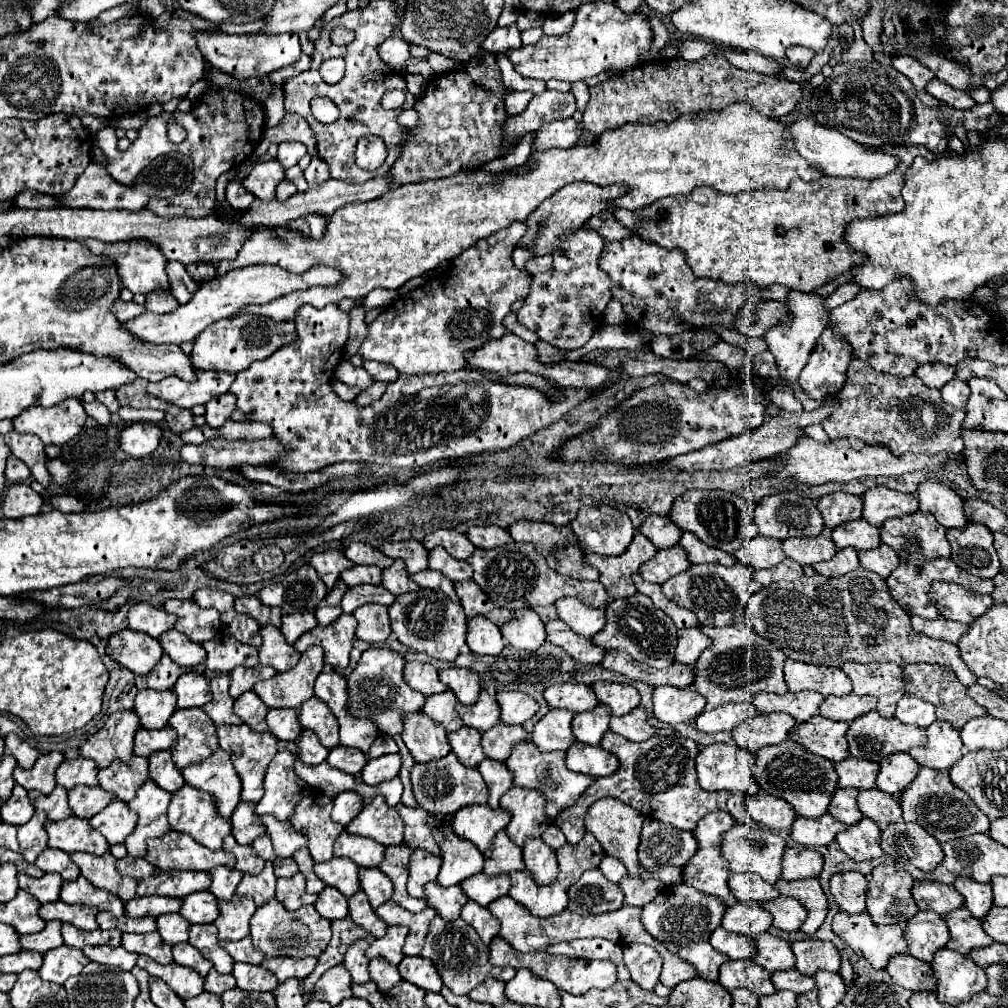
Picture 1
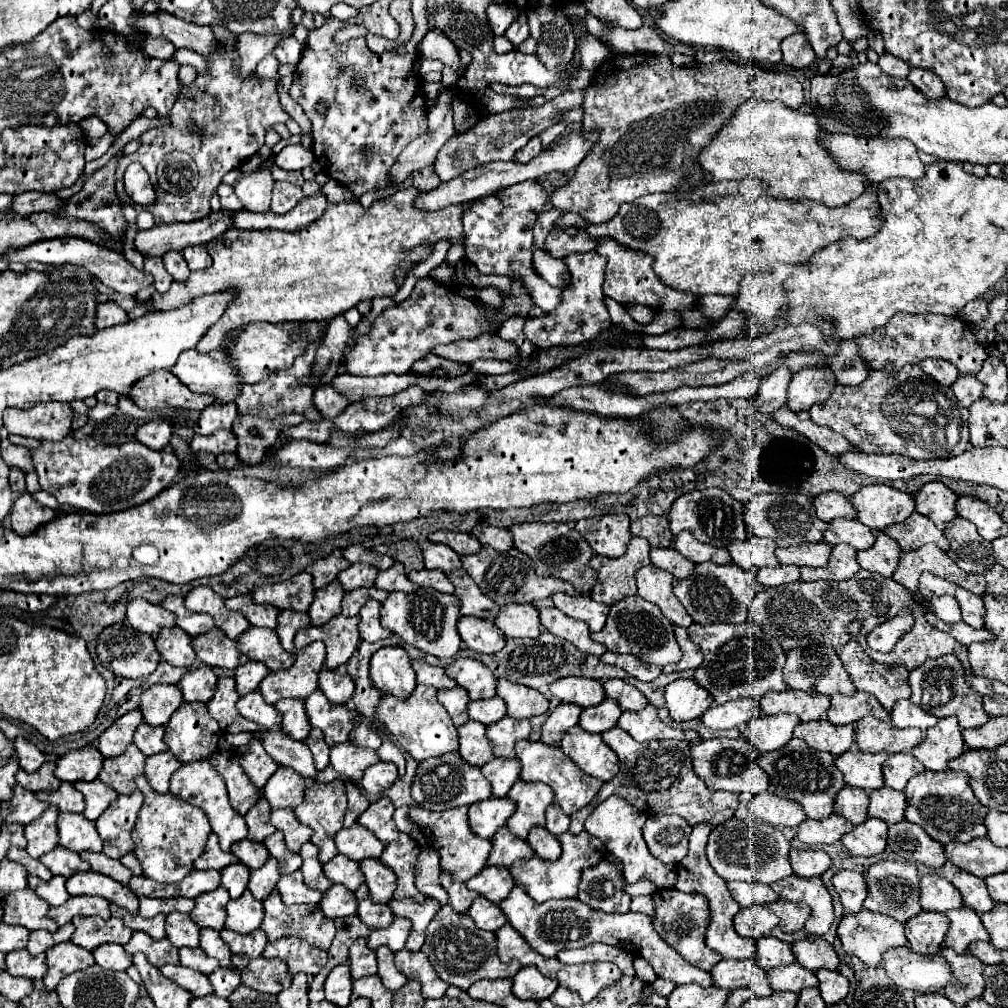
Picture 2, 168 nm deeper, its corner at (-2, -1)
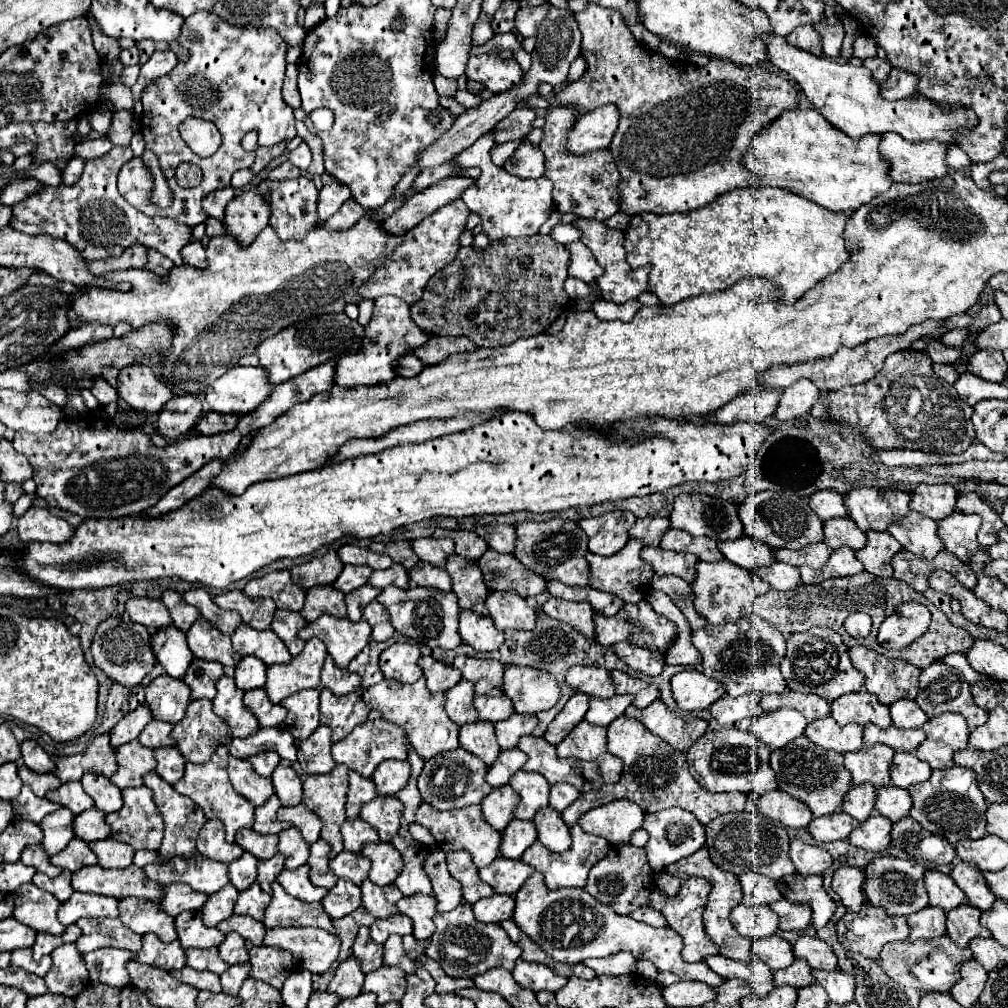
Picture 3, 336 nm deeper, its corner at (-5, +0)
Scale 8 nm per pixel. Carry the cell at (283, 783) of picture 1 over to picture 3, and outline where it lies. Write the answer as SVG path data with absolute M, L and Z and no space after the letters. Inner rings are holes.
M279 764L273 772L273 786L275 786L275 794L281 798L281 802L285 806L293 806L301 802L303 790L301 790L301 780L295 774L295 770L287 764Z

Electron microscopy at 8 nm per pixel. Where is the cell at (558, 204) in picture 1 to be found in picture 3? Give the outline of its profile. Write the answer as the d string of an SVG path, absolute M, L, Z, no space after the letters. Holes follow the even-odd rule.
M589 2L585 10L575 14L575 20L583 34L581 56L585 58L587 68L579 80L555 94L555 104L575 106L583 112L609 102L619 106L621 122L609 150L625 178L621 182L621 212L689 212L707 206L729 190L755 184L755 176L745 168L741 158L749 152L755 136L765 126L769 126L781 112L797 106L795 84L761 66L741 68L721 58L711 58L707 66L695 66L691 62L665 58L657 50L649 52L645 44L635 40L623 14L615 8L603 8Z

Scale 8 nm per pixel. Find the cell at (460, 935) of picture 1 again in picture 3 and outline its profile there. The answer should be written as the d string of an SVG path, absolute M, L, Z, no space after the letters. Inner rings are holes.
M467 902L457 906L451 912L435 916L437 930L431 936L427 946L427 956L441 964L447 976L455 978L473 978L491 968L513 970L515 960L521 956L521 948L509 940L505 930L499 924L481 924L475 920L473 910Z

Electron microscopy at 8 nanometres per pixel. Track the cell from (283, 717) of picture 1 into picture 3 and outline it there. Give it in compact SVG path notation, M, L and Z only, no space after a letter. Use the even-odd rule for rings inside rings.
M317 688L291 694L281 704L289 710L283 726L289 728L291 736L297 742L309 738L317 730L319 726L319 690Z

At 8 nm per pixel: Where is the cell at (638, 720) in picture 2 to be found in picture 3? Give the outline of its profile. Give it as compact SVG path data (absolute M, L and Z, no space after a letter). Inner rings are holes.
M655 700L643 710L629 706L625 714L629 718L639 720L651 734L663 738L673 750L679 750L679 752L687 752L707 732L707 726L709 726L707 720L701 720L701 718L685 720L677 716L661 700Z

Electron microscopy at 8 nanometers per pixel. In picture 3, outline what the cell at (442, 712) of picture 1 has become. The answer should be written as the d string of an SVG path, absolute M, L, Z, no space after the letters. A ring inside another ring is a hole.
M461 680L455 688L445 692L445 712L447 716L463 726L465 722L475 722L477 720L477 710L473 706L473 696L475 696L475 684Z

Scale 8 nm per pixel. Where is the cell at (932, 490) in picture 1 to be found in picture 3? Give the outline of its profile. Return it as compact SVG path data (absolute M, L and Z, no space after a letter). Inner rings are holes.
M919 484L911 494L911 510L933 520L941 520L955 512L957 490L951 484Z

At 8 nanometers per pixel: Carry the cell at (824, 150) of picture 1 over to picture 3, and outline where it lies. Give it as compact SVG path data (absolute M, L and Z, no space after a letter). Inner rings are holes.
M893 132L881 136L881 154L891 158L889 176L893 178L893 182L919 184L923 180L947 176L947 150L949 144L939 140L925 140L913 144Z

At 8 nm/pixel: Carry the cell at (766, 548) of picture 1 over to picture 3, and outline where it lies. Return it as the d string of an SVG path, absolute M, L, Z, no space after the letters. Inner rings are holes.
M741 534L737 540L721 542L719 550L725 556L725 560L729 560L745 570L769 566L775 562L773 548L769 548L765 542L753 540L753 536L745 536L745 534Z

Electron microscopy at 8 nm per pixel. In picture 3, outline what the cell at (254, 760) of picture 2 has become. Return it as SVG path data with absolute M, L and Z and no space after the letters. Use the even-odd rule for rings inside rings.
M259 752L259 754L255 754L253 758L249 758L249 762L253 764L253 768L255 768L255 772L259 774L259 776L265 776L265 778L269 778L271 774L273 774L273 770L277 768L277 764L279 764L279 756L277 756L277 752Z

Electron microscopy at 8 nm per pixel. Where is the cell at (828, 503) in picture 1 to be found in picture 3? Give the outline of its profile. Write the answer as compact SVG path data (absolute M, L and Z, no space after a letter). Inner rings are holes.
M821 490L815 492L809 500L811 510L825 522L829 518L837 518L837 516L847 516L845 512L845 504L843 504L843 496L839 492L833 490Z

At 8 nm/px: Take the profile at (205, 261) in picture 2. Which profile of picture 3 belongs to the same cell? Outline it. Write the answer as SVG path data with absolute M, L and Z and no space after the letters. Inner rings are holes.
M191 242L183 248L183 254L181 254L183 262L187 266L193 266L193 268L205 268L207 266L207 260L205 260L205 248L199 244L199 242Z

